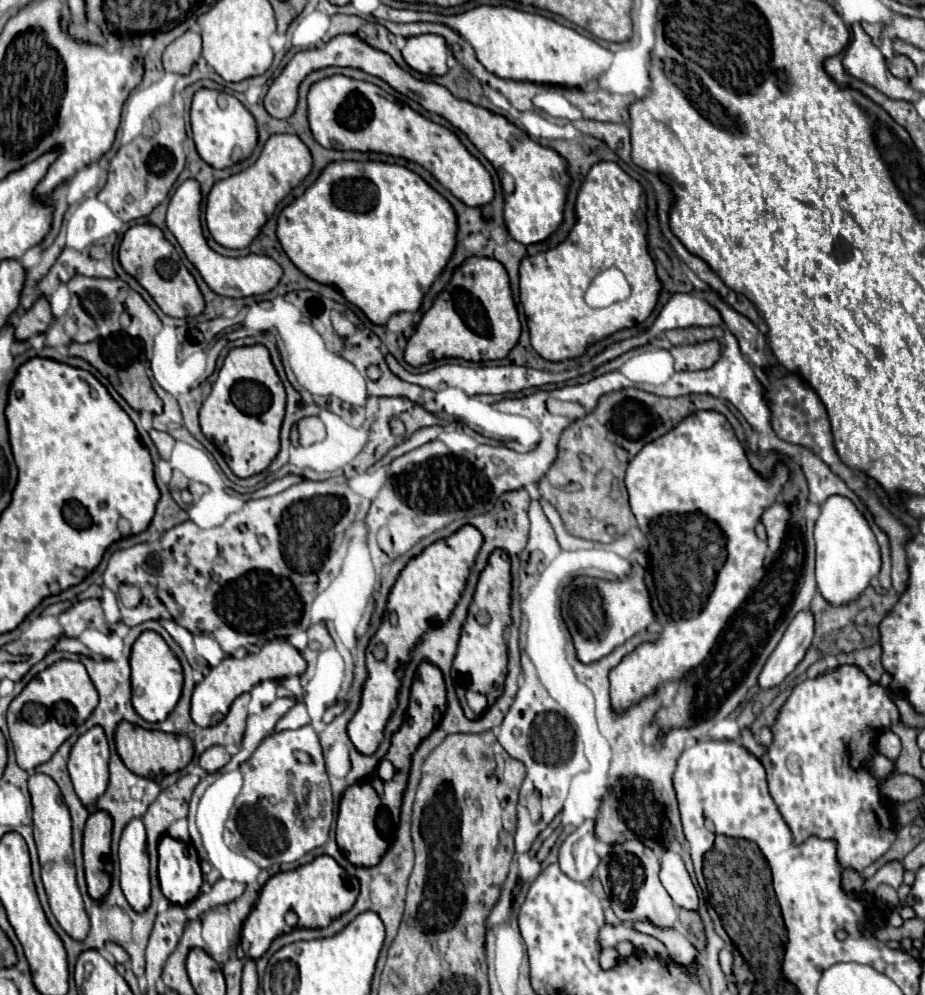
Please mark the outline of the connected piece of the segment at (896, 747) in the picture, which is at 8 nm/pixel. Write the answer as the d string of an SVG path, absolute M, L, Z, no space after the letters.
M883 730L875 740L875 750L879 754L887 756L889 760L897 760L897 756L901 752L901 738L897 734L893 734L891 730Z

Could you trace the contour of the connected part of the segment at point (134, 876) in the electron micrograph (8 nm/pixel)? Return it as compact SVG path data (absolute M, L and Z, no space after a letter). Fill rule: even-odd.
M141 818L131 820L119 842L120 887L135 912L145 912L151 902L149 856L145 844L145 826Z

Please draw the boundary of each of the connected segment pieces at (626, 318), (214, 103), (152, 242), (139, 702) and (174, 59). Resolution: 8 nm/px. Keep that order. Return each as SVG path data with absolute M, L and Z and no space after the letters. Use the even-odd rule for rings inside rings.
M599 162L585 178L575 210L577 222L569 238L547 252L523 258L519 268L521 302L527 314L531 346L549 362L579 358L589 346L609 338L617 330L645 322L663 288L647 252L647 198L637 180L625 174L615 162ZM611 266L625 274L631 296L607 308L589 308L583 300L585 290L603 268Z
M199 90L193 96L191 128L199 156L213 168L229 168L253 154L257 144L257 124L251 112L231 94L217 90Z
M135 224L131 226L121 242L119 248L119 262L127 274L131 274L157 302L157 306L173 318L195 318L205 310L203 294L183 266L181 256L177 254L175 246L163 236L163 232L153 224Z
M143 632L133 644L131 686L133 686L133 708L147 722L163 722L173 712L181 698L183 688L181 664L157 632Z
M189 30L167 46L163 54L163 68L175 74L189 74L199 56L201 56L201 36Z

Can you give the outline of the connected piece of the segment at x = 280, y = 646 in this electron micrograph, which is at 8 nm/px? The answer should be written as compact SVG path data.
M273 640L271 644L265 644L257 654L249 654L241 660L237 658L225 658L219 666L211 668L211 672L199 682L193 690L193 700L191 700L191 718L197 726L207 728L211 726L213 714L227 714L231 702L245 694L251 692L253 686L265 682L265 680L283 680L289 676L301 676L307 668L307 662L303 656L285 640Z

